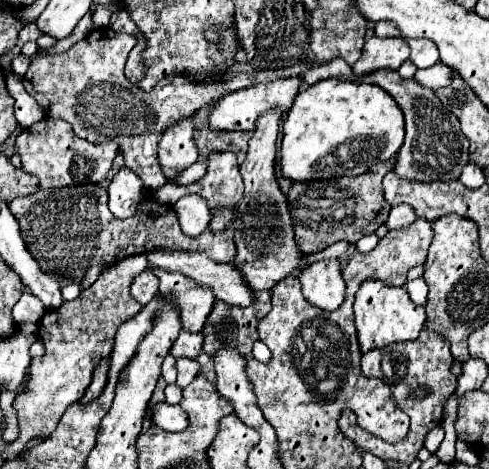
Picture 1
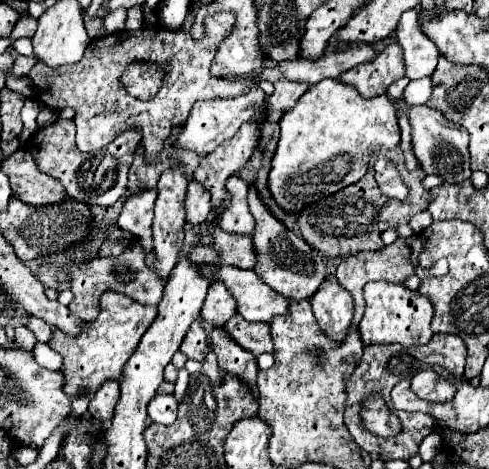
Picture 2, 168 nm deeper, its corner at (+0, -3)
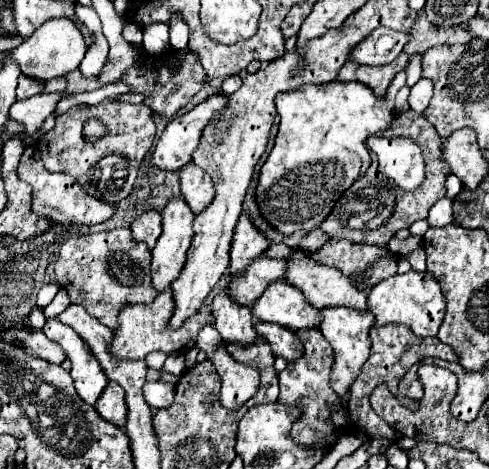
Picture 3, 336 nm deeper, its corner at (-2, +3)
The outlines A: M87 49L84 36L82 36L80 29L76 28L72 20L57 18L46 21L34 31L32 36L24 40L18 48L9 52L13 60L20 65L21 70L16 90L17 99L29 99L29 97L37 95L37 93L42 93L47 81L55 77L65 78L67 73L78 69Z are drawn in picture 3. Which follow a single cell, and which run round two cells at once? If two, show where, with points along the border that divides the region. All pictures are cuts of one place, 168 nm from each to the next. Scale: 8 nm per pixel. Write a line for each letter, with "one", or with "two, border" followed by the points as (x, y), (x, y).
A: two, border (21, 74), (39, 80), (44, 84)

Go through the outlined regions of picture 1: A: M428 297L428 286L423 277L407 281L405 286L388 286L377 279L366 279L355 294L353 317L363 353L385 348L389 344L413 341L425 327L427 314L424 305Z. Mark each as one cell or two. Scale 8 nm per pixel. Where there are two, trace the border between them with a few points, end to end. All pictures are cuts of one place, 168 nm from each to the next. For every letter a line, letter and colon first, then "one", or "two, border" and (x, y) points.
A: two, border (405, 286), (409, 297), (415, 303), (423, 305)

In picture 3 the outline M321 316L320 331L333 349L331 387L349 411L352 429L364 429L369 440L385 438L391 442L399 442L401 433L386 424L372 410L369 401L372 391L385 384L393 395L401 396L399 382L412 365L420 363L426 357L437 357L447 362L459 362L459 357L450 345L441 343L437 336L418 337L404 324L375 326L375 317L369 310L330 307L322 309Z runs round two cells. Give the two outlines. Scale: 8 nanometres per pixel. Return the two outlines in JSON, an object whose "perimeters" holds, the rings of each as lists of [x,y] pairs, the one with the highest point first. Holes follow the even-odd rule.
{"perimeters":[[[[348,307],[322,309],[321,316],[320,331],[333,349],[331,387],[338,394],[341,402],[347,403],[353,382],[360,375],[361,369],[371,353],[372,343],[369,333],[371,327],[375,326],[375,317],[369,310],[359,311]]],[[[387,323],[382,326],[372,326],[369,333],[372,343],[371,353],[361,369],[360,375],[350,390],[350,397],[345,407],[349,411],[351,427],[355,430],[364,429],[369,440],[374,438],[385,438],[391,442],[399,442],[401,433],[398,433],[392,426],[386,424],[382,417],[378,416],[370,406],[370,394],[372,391],[385,384],[393,395],[401,396],[399,382],[408,369],[423,359],[435,358],[444,359],[447,362],[459,362],[459,357],[454,349],[448,344],[441,343],[437,336],[418,337],[408,326],[404,324]]]]}

